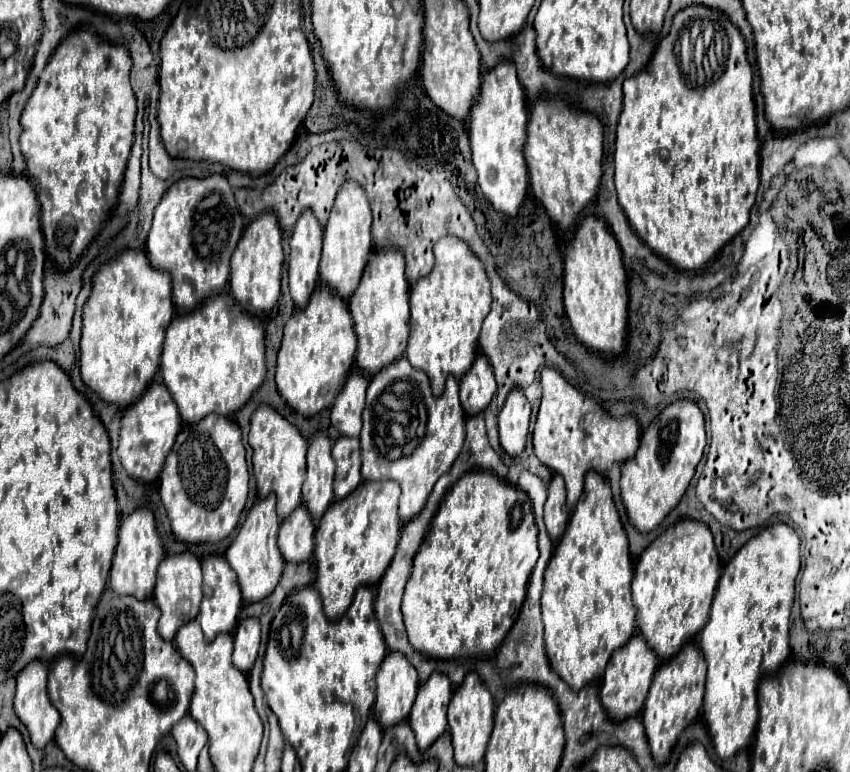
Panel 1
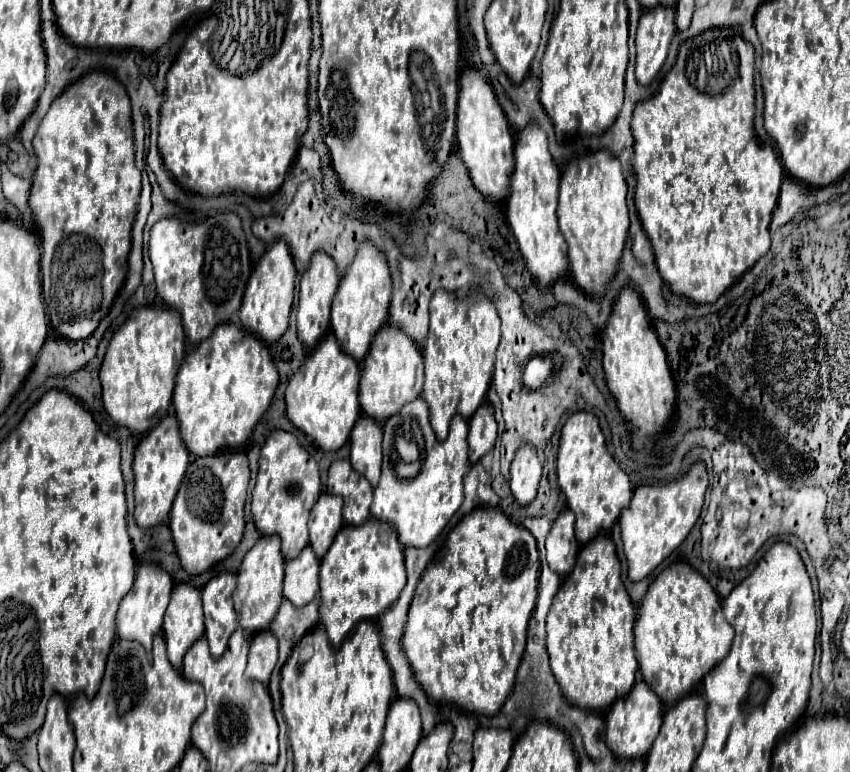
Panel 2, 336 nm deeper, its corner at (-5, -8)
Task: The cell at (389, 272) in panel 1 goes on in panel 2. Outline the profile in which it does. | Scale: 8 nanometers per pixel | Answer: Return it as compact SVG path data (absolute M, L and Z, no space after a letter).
M387 324L375 336L371 350L363 362L359 402L363 414L375 418L375 422L385 422L391 414L397 414L407 402L415 400L423 390L423 358L417 344L395 326Z

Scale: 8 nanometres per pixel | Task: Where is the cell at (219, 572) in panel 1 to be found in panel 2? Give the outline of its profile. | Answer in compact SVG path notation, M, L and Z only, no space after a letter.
M221 572L219 576L211 578L205 588L203 588L203 618L205 618L205 638L209 640L209 648L211 648L211 654L215 658L221 658L225 648L227 648L227 640L231 636L231 632L235 630L237 626L237 614L233 610L233 602L231 602L231 596L233 596L233 590L235 590L235 574L231 572Z

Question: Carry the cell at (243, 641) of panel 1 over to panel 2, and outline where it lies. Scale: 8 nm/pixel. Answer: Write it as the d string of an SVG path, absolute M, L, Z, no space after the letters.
M269 630L255 634L249 648L249 664L245 670L247 678L267 684L275 668L275 662L277 662L277 638Z

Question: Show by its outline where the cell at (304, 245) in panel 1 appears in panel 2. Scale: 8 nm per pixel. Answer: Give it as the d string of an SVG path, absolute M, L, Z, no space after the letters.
M317 252L311 258L311 266L305 270L301 278L301 292L299 292L299 306L297 306L297 334L305 348L315 348L323 334L329 332L329 314L331 314L331 300L339 288L339 274L335 262L329 254Z

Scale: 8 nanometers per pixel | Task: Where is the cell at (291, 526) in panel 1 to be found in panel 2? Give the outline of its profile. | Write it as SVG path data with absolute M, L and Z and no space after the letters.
M311 546L285 564L285 598L293 606L305 606L319 594L319 560Z

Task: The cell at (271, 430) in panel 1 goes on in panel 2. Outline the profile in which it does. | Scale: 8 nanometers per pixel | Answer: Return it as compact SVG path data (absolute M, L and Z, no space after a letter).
M283 430L271 432L261 448L257 482L251 494L251 514L253 524L261 534L275 534L281 538L281 550L287 560L297 558L297 554L309 544L307 520L321 492L317 462L303 450L299 440Z

